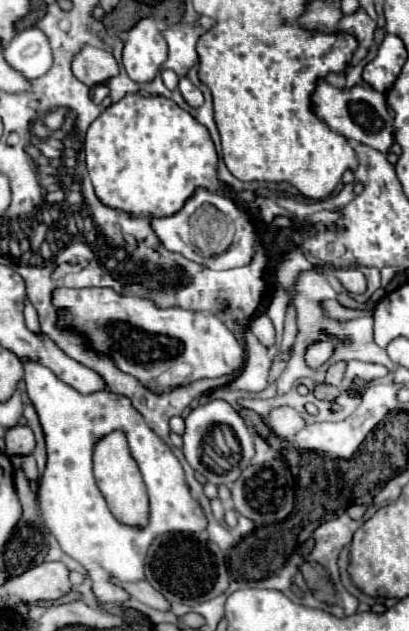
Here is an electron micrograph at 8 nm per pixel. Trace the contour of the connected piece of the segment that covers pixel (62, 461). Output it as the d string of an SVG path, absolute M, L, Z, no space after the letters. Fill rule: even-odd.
M25 362L25 382L27 382L27 394L37 410L37 416L43 426L45 442L47 442L47 466L45 466L43 476L39 478L39 490L37 490L41 518L43 518L47 530L57 538L63 552L67 552L71 558L75 558L89 570L89 576L93 580L93 592L101 600L105 610L121 612L121 608L109 608L109 606L121 606L121 602L127 600L127 592L113 586L109 582L109 578L115 576L123 582L143 580L145 578L143 558L145 558L145 552L147 552L149 544L153 542L153 538L159 534L165 534L165 532L201 532L207 526L205 514L203 514L199 502L193 500L189 494L189 486L185 484L185 476L183 476L183 468L181 468L179 460L173 456L169 446L157 434L153 434L153 430L149 430L149 426L141 418L141 414L131 406L129 398L117 396L107 390L93 392L93 394L79 394L73 386L61 382L49 368L45 368L39 362ZM115 430L123 430L127 434L131 456L137 462L137 466L143 474L147 492L149 492L151 520L149 520L149 526L143 530L119 524L113 518L113 514L109 512L105 498L95 484L93 460L91 460L93 446L101 436L107 436Z

